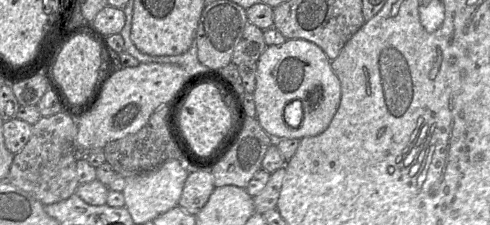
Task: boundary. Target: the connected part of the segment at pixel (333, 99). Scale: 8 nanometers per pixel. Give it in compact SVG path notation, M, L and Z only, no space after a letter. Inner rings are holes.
M288 39L281 45L267 46L257 61L253 100L256 119L273 139L299 139L323 133L330 125L341 101L341 84L331 68L331 60L315 43ZM300 100L304 115L296 129L283 122L283 111L292 101Z

